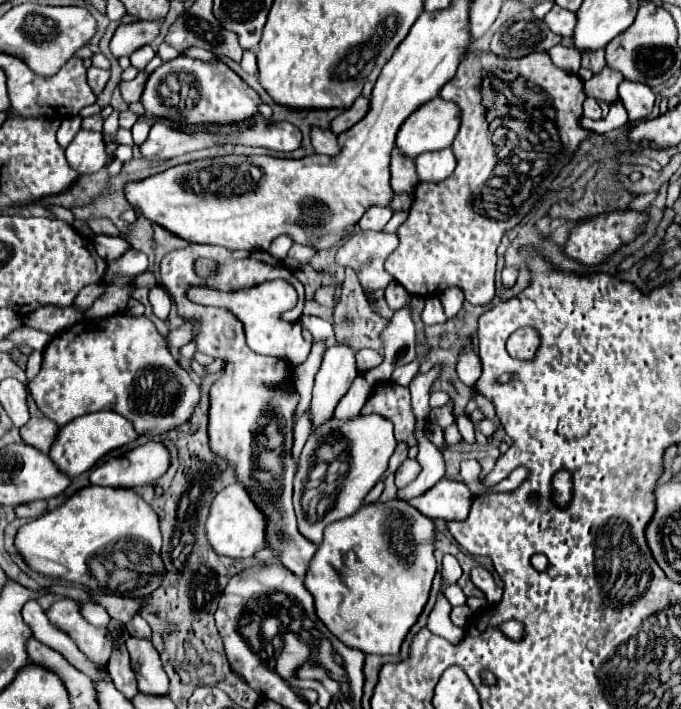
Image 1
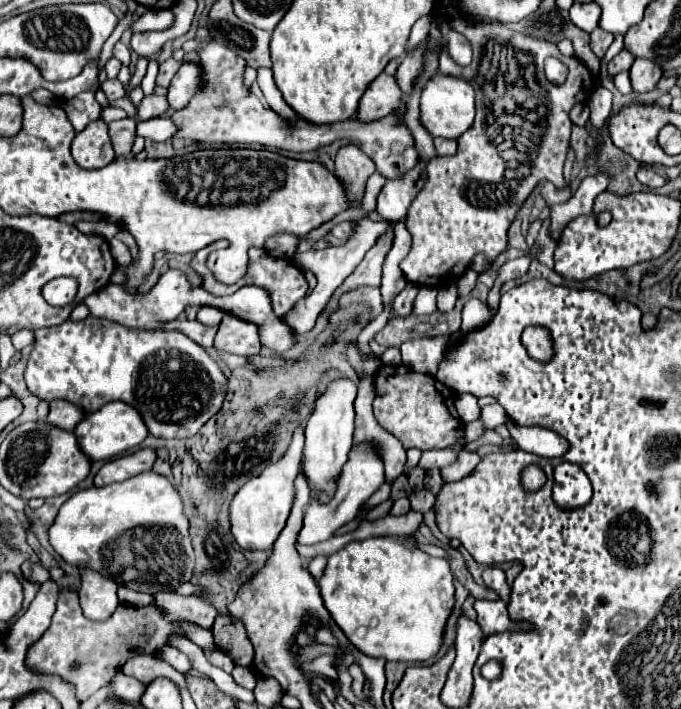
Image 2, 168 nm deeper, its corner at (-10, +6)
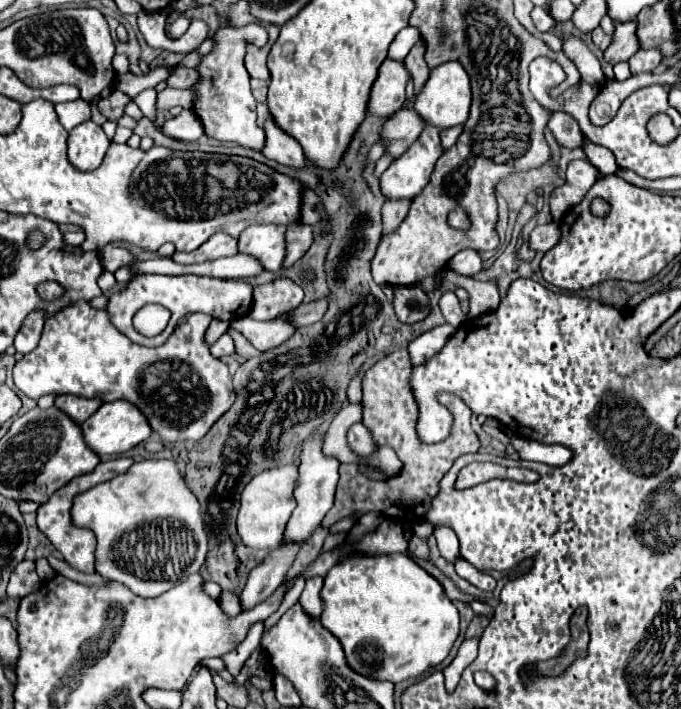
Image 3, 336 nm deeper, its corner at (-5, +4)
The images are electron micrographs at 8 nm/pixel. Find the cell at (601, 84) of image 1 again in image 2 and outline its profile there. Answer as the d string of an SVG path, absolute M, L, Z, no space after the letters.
M622 50L622 52L608 64L608 74L610 74L610 76L616 76L616 74L620 74L620 72L624 72L624 70L630 70L632 62L634 62L634 56L630 56L628 50Z

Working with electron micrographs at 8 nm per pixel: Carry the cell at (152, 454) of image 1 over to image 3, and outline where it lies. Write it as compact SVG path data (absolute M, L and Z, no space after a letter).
M123 456L123 458L115 458L115 460L107 460L107 462L101 462L93 472L89 474L81 474L77 478L73 478L69 484L65 484L63 488L59 488L51 500L47 500L45 504L39 506L37 510L37 526L39 530L47 536L47 540L53 544L55 550L59 550L63 554L63 558L67 560L67 564L71 564L73 568L81 570L81 572L95 572L95 534L91 530L85 530L85 528L77 528L71 520L71 508L73 506L73 498L79 494L79 492L85 492L89 488L93 488L95 484L99 482L105 482L105 480L111 480L113 476L121 474L121 472L127 472L127 468L133 464L131 458Z

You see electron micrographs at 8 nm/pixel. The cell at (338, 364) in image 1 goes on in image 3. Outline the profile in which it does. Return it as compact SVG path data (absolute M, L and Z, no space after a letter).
M311 436L301 452L301 464L299 464L299 486L295 490L295 498L297 498L297 508L291 516L291 520L287 522L287 530L283 536L283 542L289 544L305 544L311 534L315 532L315 528L321 524L321 520L325 518L325 514L331 510L333 506L333 494L335 494L335 486L337 486L337 478L339 478L339 460L335 458L327 458L321 454L321 438Z

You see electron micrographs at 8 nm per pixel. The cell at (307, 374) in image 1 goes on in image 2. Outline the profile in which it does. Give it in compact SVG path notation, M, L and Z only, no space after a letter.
M297 427L290 442L288 452L282 460L268 466L260 476L250 478L230 502L230 524L236 544L244 550L270 550L278 534L282 532L290 506L294 500L294 478L298 474L298 462L305 443L304 428Z

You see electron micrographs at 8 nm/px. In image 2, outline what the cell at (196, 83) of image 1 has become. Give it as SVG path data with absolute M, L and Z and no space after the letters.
M182 62L166 94L170 106L174 110L188 106L190 98L194 98L194 94L198 92L198 82L202 82L202 78L198 78L198 62Z

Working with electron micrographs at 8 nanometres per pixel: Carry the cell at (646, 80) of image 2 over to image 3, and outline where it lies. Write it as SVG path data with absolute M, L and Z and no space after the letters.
M639 50L635 56L631 56L629 66L631 66L631 74L641 74L641 72L653 72L659 62L663 60L661 52L653 50Z

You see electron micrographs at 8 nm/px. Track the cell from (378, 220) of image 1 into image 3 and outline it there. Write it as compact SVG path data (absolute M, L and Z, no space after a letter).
M427 126L419 140L407 148L381 176L381 190L389 200L401 200L421 194L429 184L429 176L435 168L435 162L445 150L441 148L439 128Z

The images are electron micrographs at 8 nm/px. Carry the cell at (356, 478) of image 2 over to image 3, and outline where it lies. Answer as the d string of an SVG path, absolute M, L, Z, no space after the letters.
M283 544L265 556L265 560L249 574L249 580L239 596L243 612L247 608L257 606L275 592L275 588L285 580L283 576L287 574L287 568L293 564L297 552L299 546Z

